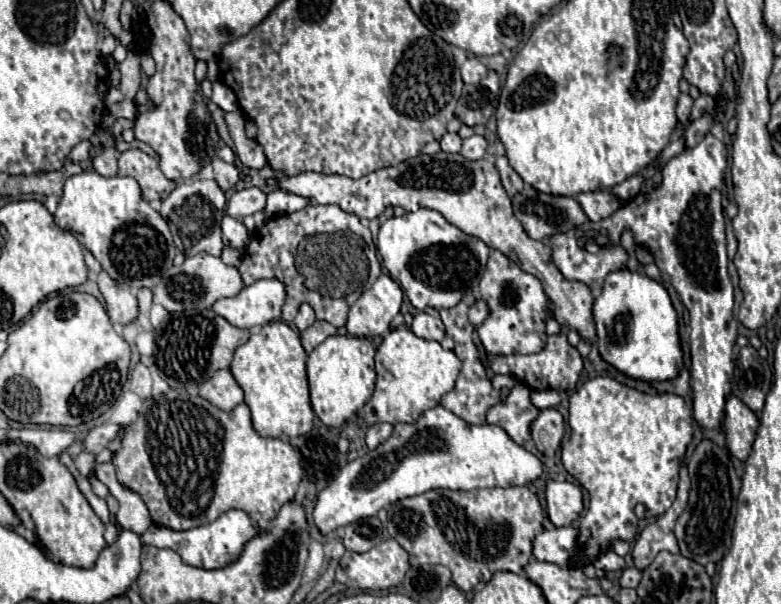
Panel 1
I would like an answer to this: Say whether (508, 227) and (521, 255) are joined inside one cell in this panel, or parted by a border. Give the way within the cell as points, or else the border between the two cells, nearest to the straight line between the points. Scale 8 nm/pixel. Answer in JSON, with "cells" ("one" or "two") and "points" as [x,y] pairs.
{"cells":"one","points":[[509,238]]}

